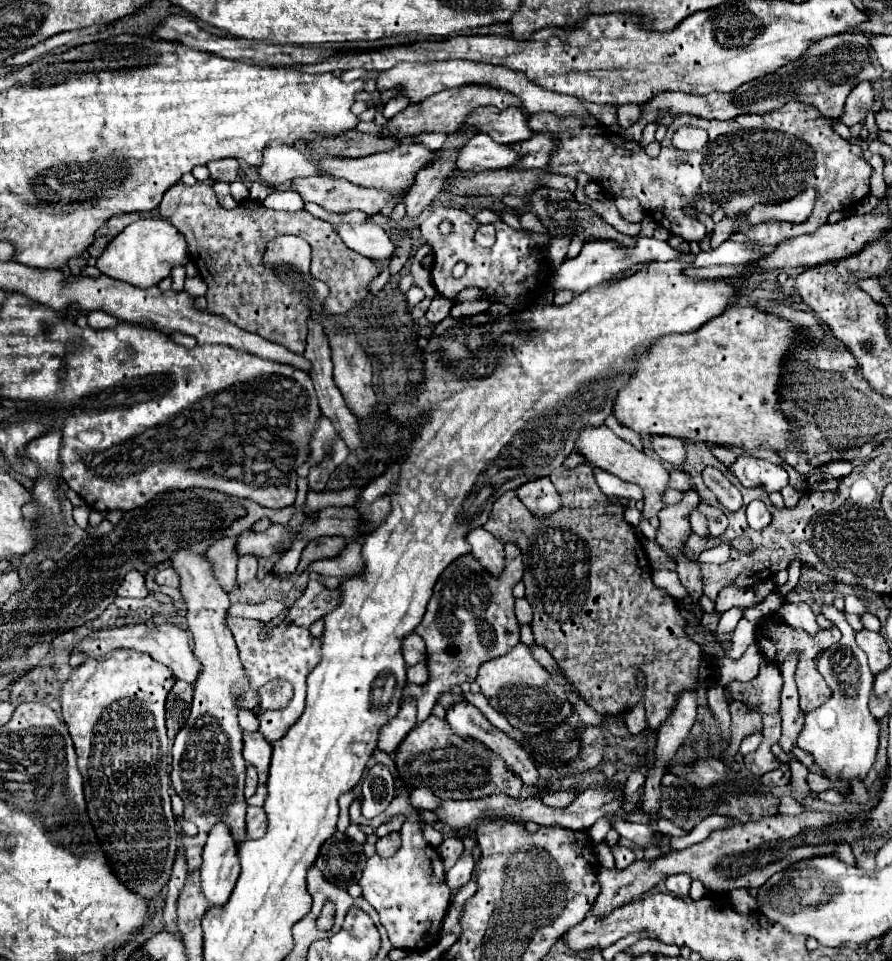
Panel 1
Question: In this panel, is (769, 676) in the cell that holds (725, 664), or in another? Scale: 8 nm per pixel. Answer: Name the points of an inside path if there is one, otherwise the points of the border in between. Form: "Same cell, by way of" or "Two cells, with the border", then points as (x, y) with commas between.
Two cells, with the border (724, 687), (726, 684), (729, 684), (733, 681), (745, 682), (756, 678), (760, 671), (761, 659), (763, 659)

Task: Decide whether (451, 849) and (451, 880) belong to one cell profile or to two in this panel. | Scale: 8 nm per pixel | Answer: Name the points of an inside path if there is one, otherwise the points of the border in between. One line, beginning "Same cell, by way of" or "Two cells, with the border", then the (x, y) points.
Two cells, with the border (445, 871), (450, 870), (450, 868), (452, 868), (452, 866), (456, 864), (456, 862), (461, 858), (462, 852), (465, 849)

